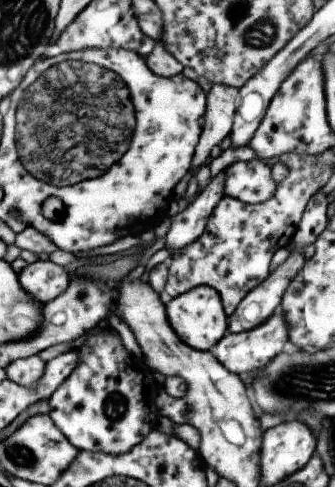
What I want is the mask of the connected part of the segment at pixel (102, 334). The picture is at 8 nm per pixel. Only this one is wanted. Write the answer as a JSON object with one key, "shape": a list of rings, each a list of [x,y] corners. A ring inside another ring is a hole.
{"shape":[[[100,327],[76,345],[78,365],[56,391],[49,397],[49,415],[56,427],[70,440],[79,451],[104,452],[110,455],[124,455],[132,451],[138,443],[148,437],[157,427],[160,411],[157,397],[162,387],[154,380],[153,369],[145,365],[143,360],[132,357],[122,344],[120,334]]]}

